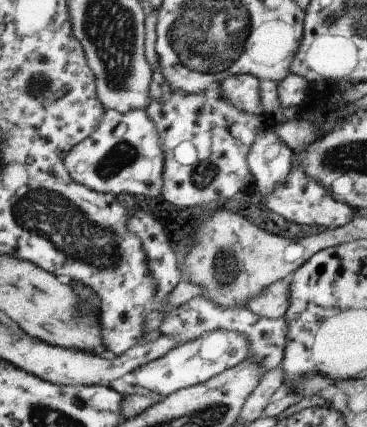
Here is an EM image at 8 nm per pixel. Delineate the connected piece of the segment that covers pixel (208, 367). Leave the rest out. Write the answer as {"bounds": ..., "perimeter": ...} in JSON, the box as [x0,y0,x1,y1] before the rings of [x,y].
{"bounds":[132,330,250,397],"perimeter":[[[212,330],[194,340],[177,345],[166,356],[156,358],[154,362],[138,366],[132,371],[134,384],[137,387],[146,388],[151,393],[166,397],[178,390],[206,382],[212,376],[221,374],[224,370],[239,364],[248,357],[248,350],[250,350],[250,342],[246,340],[244,334]]]}

